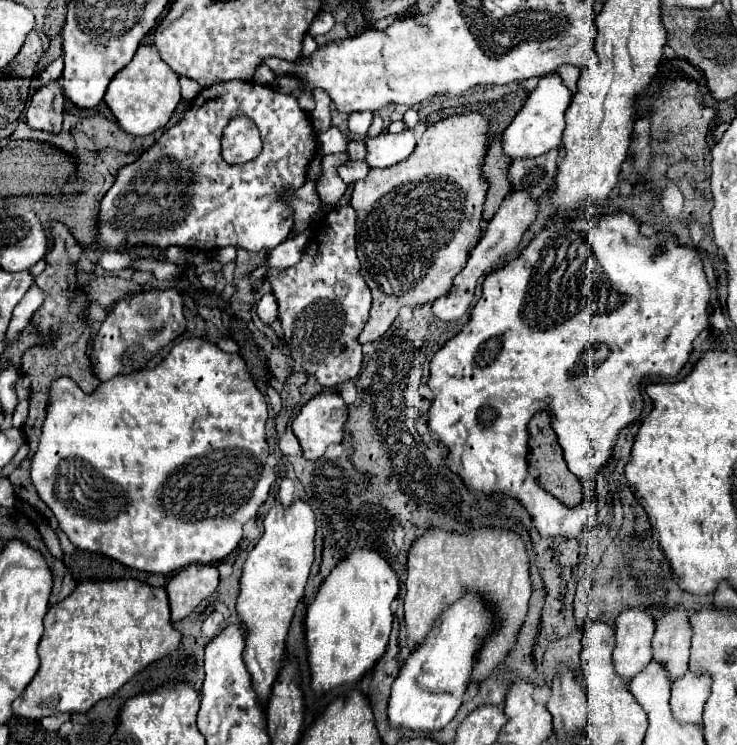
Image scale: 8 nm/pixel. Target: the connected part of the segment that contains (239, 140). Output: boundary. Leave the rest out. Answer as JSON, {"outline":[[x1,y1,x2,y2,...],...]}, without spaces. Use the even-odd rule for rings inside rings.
{"outline":[[238,116,230,120,222,136,222,158,228,164,244,164,256,158,262,150,260,132,252,120]]}

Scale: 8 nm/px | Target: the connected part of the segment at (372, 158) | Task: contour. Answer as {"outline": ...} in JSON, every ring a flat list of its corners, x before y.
{"outline":[[404,130,400,134,382,132,380,136,366,140,366,162,376,168,388,168,402,160,406,160,416,148,416,136,412,130]]}

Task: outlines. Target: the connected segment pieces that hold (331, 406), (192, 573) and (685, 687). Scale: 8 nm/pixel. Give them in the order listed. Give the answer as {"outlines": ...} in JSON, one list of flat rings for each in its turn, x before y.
{"outlines":[[[318,394,306,402,292,422,304,458,318,460,330,444,340,444,346,418,348,412,340,394]],[[190,564,182,568,166,586,170,600,172,620,182,620,190,616,202,600,206,600,220,584,220,574,216,566]],[[686,672,684,678,672,684,672,714,682,724,700,724,706,698,710,694,710,678]]]}

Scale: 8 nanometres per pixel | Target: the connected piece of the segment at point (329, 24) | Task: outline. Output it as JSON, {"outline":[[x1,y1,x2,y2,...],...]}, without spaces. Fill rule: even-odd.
{"outline":[[321,11,320,14,313,20,308,33,313,37,326,34,329,32,335,24,335,20,331,13]]}

